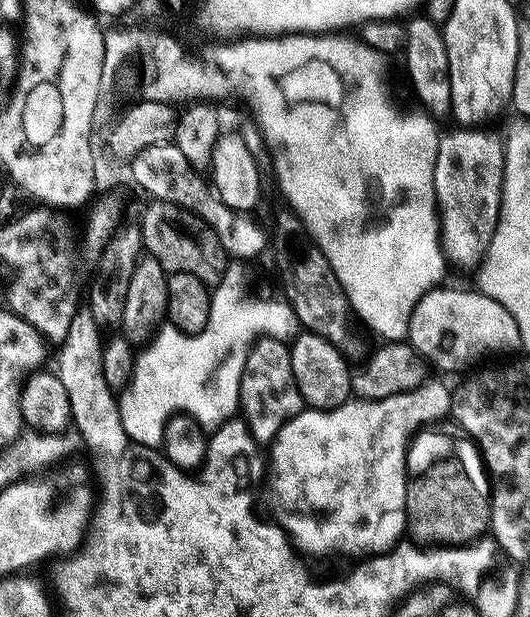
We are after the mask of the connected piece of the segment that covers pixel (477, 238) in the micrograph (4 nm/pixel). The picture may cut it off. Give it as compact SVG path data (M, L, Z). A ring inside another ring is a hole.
M456 129L460 131L452 131L449 135L446 133L440 135L440 144L438 145L438 153L434 161L434 193L436 194L436 210L440 221L440 242L444 248L444 253L449 264L452 263L456 267L472 267L475 268L480 260L484 258L484 251L490 245L490 241L494 237L494 229L500 220L500 194L502 193L502 185L504 184L504 141L498 134L492 131L484 131L488 129Z

